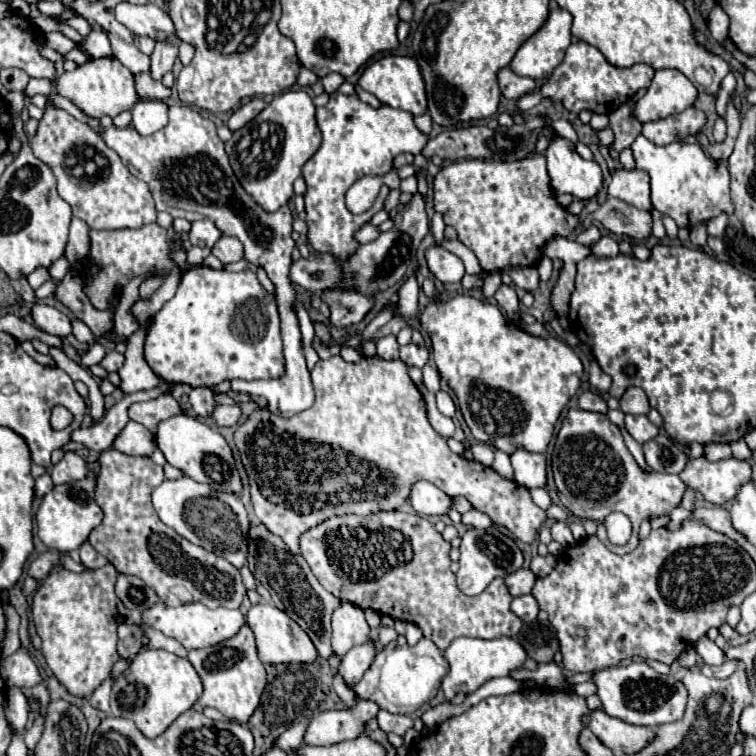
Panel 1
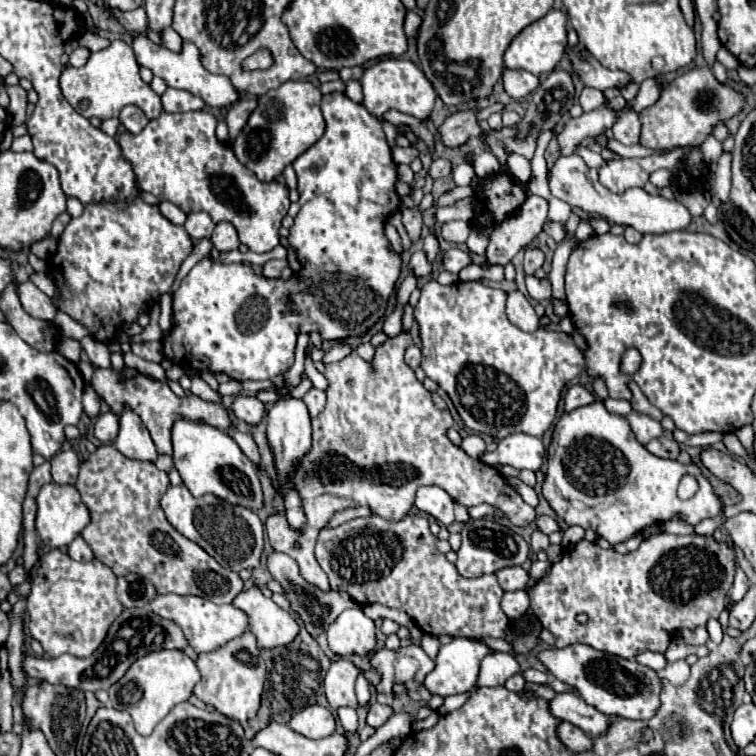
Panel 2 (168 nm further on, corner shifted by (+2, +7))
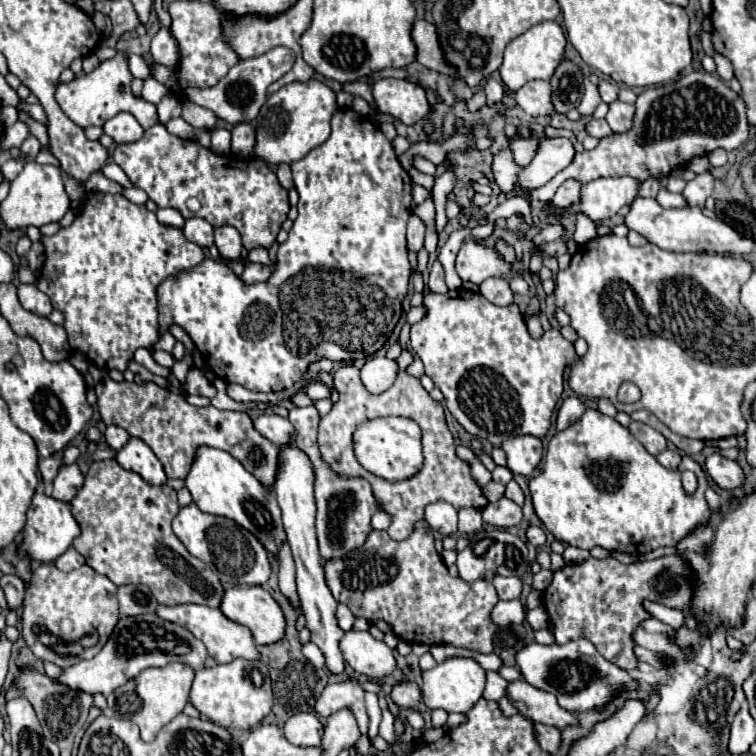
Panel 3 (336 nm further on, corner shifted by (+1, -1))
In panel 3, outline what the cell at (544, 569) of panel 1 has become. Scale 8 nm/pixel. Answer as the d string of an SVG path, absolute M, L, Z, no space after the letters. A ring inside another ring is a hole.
M541 570L541 572L537 572L537 574L533 576L533 588L539 590L539 592L543 592L543 590L551 584L551 578L553 578L553 572L551 572L551 570Z

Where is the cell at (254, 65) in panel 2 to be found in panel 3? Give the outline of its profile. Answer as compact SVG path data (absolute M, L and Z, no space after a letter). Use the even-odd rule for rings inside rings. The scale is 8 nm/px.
M275 48L269 50L267 54L261 54L259 58L249 58L249 60L241 60L239 64L235 64L227 76L221 78L221 82L217 82L211 88L195 88L195 86L181 86L179 82L179 68L177 66L165 66L165 64L157 64L157 62L149 62L149 70L151 76L155 80L159 80L163 86L167 86L169 90L175 90L183 100L189 100L193 104L199 104L211 112L215 112L221 120L229 122L229 124L237 124L241 120L253 122L255 116L259 114L261 106L267 100L267 88L269 84L273 84L275 80L279 80L287 70L291 70L293 66L293 52L287 48Z

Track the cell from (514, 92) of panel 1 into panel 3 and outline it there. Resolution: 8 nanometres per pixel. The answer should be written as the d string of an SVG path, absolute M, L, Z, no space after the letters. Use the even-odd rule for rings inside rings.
M531 80L515 92L517 104L531 116L553 114L551 86L547 80Z

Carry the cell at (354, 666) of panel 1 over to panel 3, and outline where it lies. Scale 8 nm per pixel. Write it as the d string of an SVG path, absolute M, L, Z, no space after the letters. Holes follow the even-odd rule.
M355 682L329 684L315 704L315 710L325 718L343 710L343 708L347 708L355 714L355 720L359 724L359 732L365 736L369 718L367 718L365 704L363 704L363 688L359 684L355 684Z

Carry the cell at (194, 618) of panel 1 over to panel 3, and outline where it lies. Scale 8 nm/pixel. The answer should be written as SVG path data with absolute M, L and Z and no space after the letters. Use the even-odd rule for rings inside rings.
M181 604L181 606L157 606L157 616L163 620L169 620L173 624L179 624L183 628L187 628L191 634L195 634L195 638L199 638L205 646L211 658L215 658L219 664L231 662L235 658L247 658L247 660L255 660L259 658L259 652L255 648L251 630L247 626L241 626L233 620L229 620L221 610L217 608L209 608L209 606L199 606L199 604Z

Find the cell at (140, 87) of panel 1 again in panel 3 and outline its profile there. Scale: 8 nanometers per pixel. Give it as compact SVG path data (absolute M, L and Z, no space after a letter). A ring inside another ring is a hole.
M129 54L129 70L131 70L131 74L135 78L141 78L141 80L145 80L149 76L147 62L141 56L137 56L137 54Z

